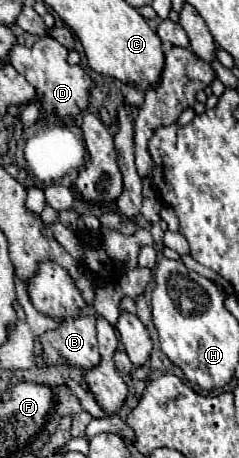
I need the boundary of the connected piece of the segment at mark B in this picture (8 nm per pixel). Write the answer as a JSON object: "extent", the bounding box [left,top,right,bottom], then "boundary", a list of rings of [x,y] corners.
{"extent":[26,260,100,370],"boundary":[[[46,260],[38,264],[36,274],[26,280],[26,292],[30,296],[32,306],[50,318],[58,318],[60,326],[56,330],[48,330],[40,336],[42,344],[42,364],[40,368],[54,368],[54,366],[76,366],[82,370],[94,368],[100,362],[100,352],[98,352],[98,340],[96,340],[96,316],[84,314],[82,310],[86,308],[84,296],[80,296],[80,290],[76,288],[76,282],[60,264]]]}

